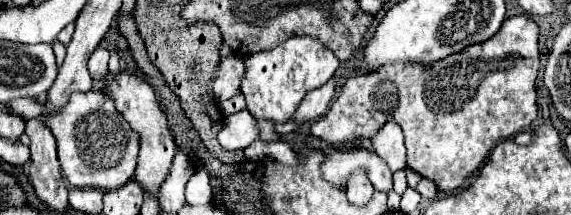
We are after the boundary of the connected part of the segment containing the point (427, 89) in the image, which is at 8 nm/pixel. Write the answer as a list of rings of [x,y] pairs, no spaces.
[[[510,16],[504,20],[504,26],[498,30],[498,34],[490,40],[468,46],[468,50],[438,60],[432,66],[394,64],[370,74],[346,78],[338,88],[336,98],[330,102],[328,112],[310,126],[310,132],[312,136],[330,144],[348,144],[358,138],[370,138],[390,116],[406,136],[408,168],[436,182],[440,192],[452,192],[480,168],[484,158],[498,142],[526,130],[536,118],[536,76],[540,66],[538,56],[538,24],[528,16]]]

